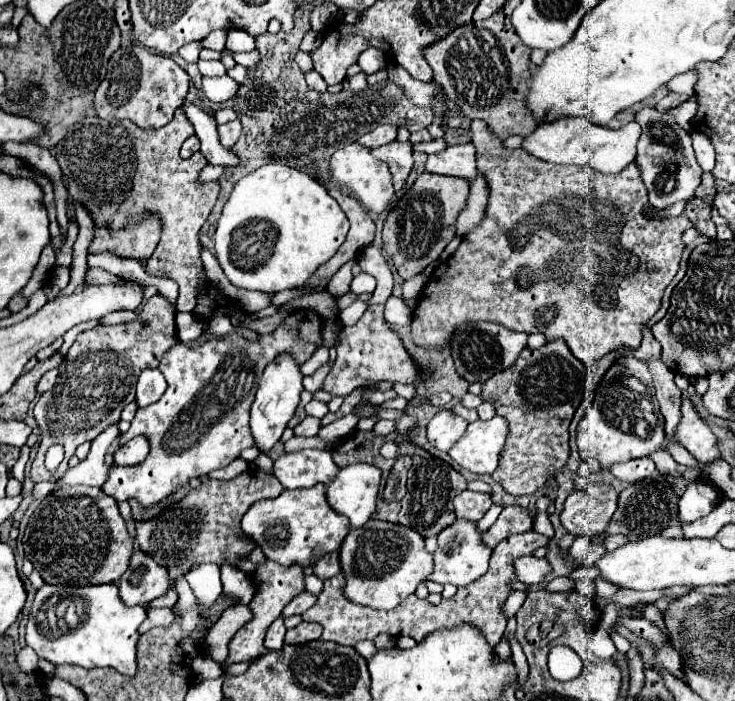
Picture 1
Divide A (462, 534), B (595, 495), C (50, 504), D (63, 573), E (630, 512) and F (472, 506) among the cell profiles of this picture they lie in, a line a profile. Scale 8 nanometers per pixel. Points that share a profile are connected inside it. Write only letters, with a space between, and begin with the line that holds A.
A
B
C D
E
F

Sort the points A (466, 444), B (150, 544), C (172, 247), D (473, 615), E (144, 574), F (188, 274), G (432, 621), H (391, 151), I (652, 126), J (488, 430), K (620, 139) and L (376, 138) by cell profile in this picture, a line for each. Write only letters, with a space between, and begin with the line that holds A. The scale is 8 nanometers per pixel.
A J
B
C F
D G
E
H
I
K
L

